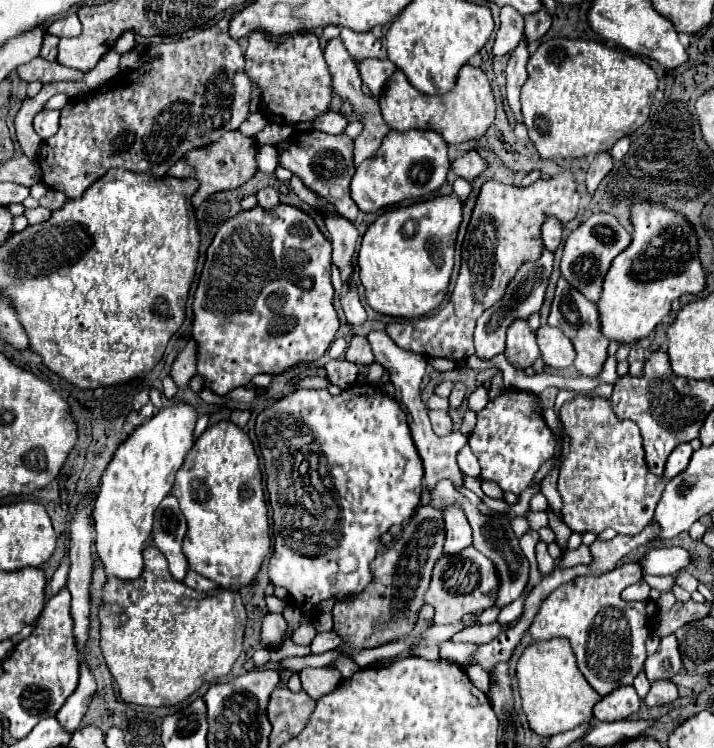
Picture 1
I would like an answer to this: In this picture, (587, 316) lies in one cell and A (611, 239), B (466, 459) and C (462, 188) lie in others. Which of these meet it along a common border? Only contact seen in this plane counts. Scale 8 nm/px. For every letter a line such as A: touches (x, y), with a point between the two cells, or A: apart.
A: touches (579, 290)
B: apart
C: apart

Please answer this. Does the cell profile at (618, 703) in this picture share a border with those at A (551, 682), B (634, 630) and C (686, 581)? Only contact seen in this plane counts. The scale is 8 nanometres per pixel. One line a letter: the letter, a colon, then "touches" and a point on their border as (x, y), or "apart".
A: touches (595, 703)
B: touches (616, 687)
C: apart

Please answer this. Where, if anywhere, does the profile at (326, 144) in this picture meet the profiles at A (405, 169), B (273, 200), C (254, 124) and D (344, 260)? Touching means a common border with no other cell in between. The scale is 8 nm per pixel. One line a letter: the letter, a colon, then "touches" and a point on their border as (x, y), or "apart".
A: touches (350, 191)
B: apart
C: apart
D: touches (343, 216)

